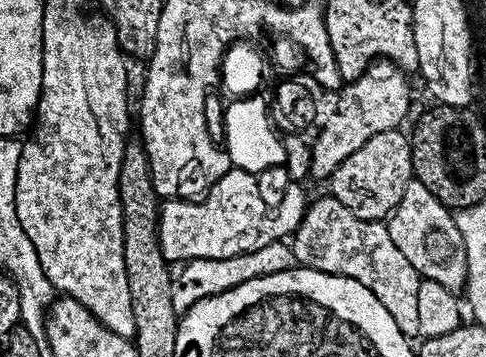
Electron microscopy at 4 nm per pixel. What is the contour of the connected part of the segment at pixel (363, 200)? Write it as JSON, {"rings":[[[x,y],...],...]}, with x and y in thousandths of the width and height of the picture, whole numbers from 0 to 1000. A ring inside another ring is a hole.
{"rings":[[[817,361],[765,381],[749,415],[733,415],[733,426],[724,426],[675,501],[683,552],[749,616],[776,622],[809,599],[831,549],[831,527],[852,499],[844,392],[827,373]]]}

